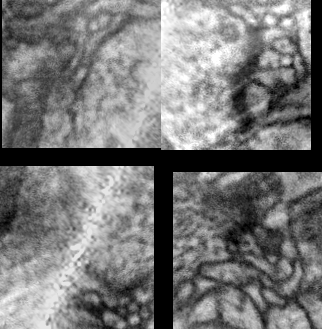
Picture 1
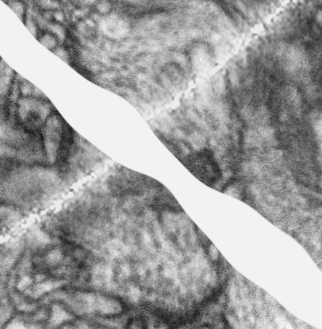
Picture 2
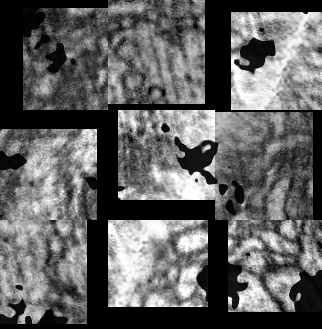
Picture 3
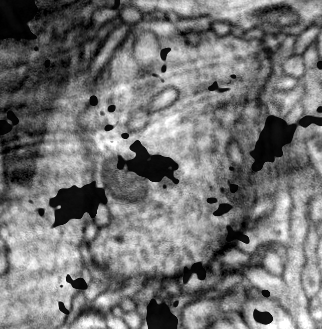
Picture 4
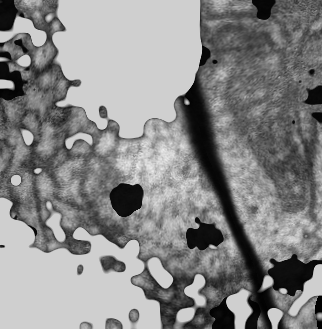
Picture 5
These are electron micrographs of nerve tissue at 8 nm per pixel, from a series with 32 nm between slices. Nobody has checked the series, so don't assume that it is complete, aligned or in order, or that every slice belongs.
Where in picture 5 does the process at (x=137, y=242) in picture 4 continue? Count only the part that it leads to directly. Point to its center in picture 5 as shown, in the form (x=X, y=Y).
(x=180, y=169)

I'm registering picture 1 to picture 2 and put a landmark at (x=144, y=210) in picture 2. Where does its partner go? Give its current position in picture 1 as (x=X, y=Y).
(x=148, y=196)

